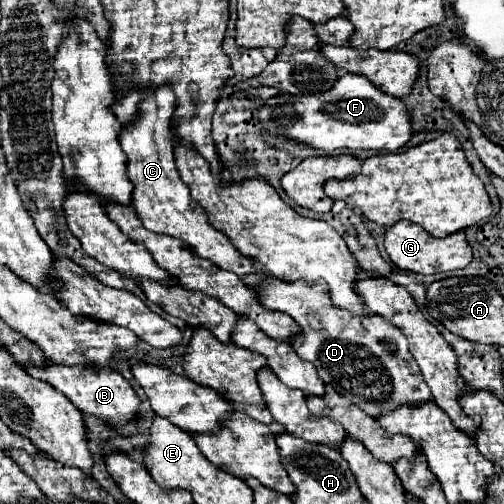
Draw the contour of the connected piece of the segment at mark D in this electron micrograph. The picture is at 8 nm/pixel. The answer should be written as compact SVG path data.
M268 279L258 297L262 305L290 315L302 327L302 333L292 341L294 351L316 365L326 385L332 385L340 397L350 399L370 417L378 419L396 407L420 407L432 401L430 387L422 379L404 333L378 315L352 315L334 307L324 281L308 285Z

